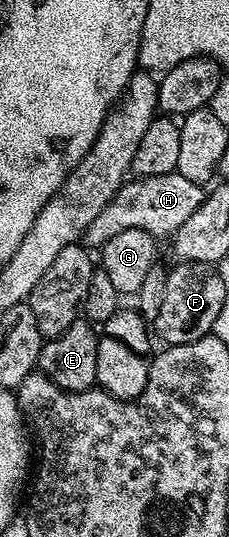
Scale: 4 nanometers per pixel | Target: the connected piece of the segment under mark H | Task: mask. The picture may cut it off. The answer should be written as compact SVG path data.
M177 170L159 177L130 178L117 190L115 197L111 197L107 209L103 209L103 213L91 221L83 236L84 242L90 248L100 249L104 243L111 241L111 237L123 233L123 229L143 229L155 237L172 236L179 225L183 225L183 221L187 221L187 217L199 209L206 194L202 184L187 180Z

